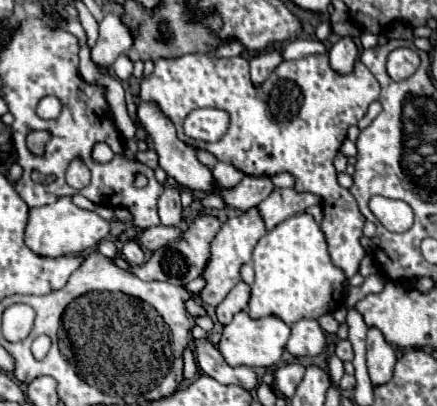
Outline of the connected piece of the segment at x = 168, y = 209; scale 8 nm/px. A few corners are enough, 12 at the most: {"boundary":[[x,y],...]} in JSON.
{"boundary":[[172,177],[158,201],[162,225],[182,223],[180,193]]}

